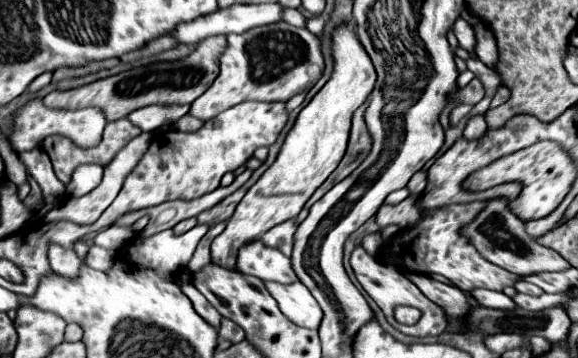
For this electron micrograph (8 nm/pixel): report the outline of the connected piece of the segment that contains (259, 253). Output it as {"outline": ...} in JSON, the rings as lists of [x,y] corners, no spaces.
{"outline":[[[261,239],[249,241],[239,249],[237,269],[245,275],[253,275],[263,281],[277,281],[277,283],[297,281],[289,257],[285,257],[279,249],[267,247]]]}

